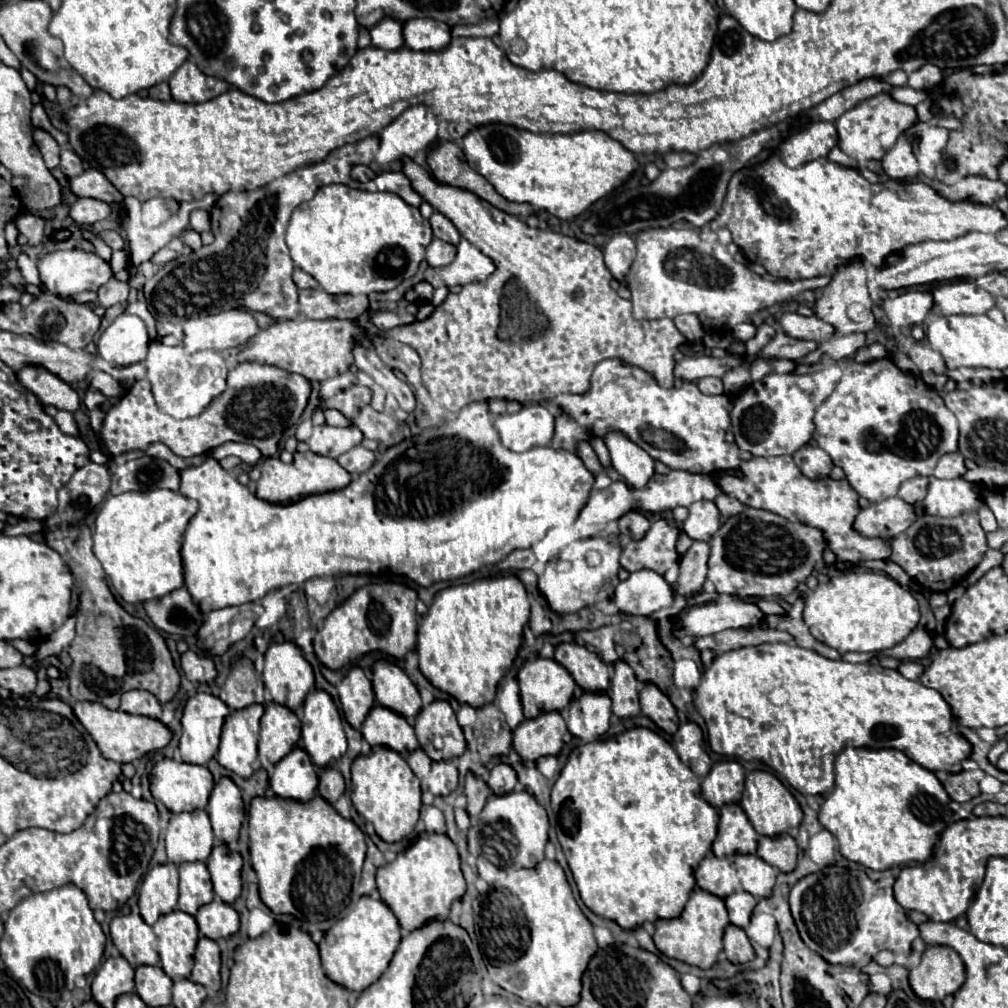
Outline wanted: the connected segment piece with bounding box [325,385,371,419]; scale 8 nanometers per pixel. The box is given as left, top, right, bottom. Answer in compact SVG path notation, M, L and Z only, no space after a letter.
M353 385L353 387L337 393L335 397L327 399L325 407L333 407L333 409L341 411L347 419L355 419L357 413L361 411L361 407L365 407L369 401L371 401L371 389Z

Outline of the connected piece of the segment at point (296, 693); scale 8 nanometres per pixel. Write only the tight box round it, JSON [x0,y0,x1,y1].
[263,641,315,713]

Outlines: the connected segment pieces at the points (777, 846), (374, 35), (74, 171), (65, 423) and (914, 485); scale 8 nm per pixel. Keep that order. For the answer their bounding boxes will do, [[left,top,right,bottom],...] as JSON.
[[757,835,797,873],[371,19,403,49],[59,149,85,179],[55,411,79,435],[899,477,929,505]]

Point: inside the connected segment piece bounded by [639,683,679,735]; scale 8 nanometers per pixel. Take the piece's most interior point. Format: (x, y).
(654, 704)

